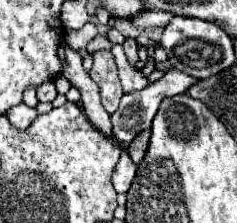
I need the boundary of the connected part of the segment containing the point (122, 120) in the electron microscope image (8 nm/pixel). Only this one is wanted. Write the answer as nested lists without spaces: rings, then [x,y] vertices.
[[[168,71],[162,79],[150,83],[148,87],[140,91],[126,93],[120,101],[120,107],[112,115],[114,135],[116,139],[128,147],[128,143],[144,129],[150,129],[152,119],[162,103],[162,99],[170,95],[184,93],[190,83],[196,83],[198,79],[184,75],[180,71]]]

